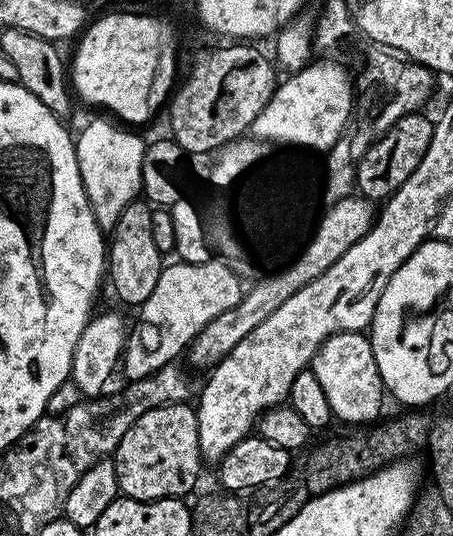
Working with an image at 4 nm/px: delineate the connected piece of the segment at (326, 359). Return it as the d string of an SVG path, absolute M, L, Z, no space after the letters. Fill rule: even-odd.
M363 332L339 333L327 337L310 368L314 375L318 375L322 391L326 391L326 399L330 399L332 416L337 422L372 423L379 418L376 416L384 405L386 390L384 381L380 378L378 363L374 359L372 342Z

